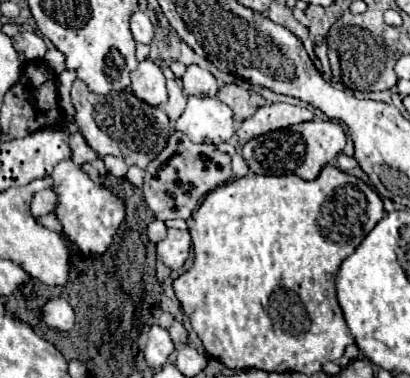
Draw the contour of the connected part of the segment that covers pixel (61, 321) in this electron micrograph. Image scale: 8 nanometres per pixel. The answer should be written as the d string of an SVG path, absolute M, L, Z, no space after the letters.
M52 298L44 304L42 320L58 330L70 330L74 326L74 310L62 298Z

